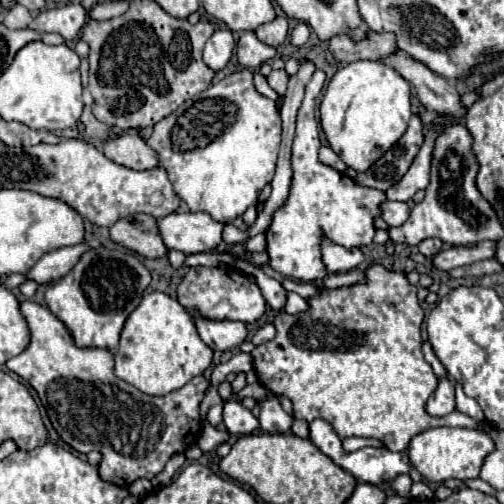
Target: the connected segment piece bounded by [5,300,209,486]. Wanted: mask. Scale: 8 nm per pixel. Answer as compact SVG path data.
M23 300L21 302L21 314L29 326L29 344L27 348L9 358L5 366L27 380L39 394L47 416L53 424L53 428L59 432L59 436L77 452L89 454L91 450L97 450L103 454L103 460L99 464L99 476L105 482L117 484L117 486L129 486L137 478L153 478L159 474L165 466L165 462L177 454L185 452L199 436L201 432L201 418L199 418L199 402L205 396L205 390L209 382L203 376L195 376L191 382L187 382L183 388L173 390L165 396L149 396L139 392L135 386L119 380L113 372L113 354L103 348L77 348L73 344L73 338L65 324L55 318L49 308L39 306L37 302Z

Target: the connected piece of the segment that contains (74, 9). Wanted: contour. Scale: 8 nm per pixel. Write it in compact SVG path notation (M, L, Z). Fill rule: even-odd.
M67 4L37 14L29 28L37 32L57 32L65 40L75 40L87 22L87 12L81 4Z

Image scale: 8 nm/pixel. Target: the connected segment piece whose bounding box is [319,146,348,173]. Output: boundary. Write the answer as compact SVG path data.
M325 146L325 148L319 150L319 160L321 160L323 164L327 164L327 166L331 166L331 168L334 168L341 173L344 173L348 168L341 158L329 148L329 146Z

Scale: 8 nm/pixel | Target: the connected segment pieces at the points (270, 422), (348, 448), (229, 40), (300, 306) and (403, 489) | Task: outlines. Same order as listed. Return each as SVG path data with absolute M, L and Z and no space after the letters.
M269 394L263 400L257 402L261 408L261 416L259 416L259 426L263 432L289 432L293 418L281 408L279 398Z
M347 438L347 440L343 440L343 450L345 450L345 452L355 452L355 450L366 446L381 448L381 446L384 445L382 442L379 442L379 440L372 438Z
M215 30L203 48L203 60L209 68L221 70L231 60L235 48L235 38L231 30Z
M295 292L287 294L287 302L285 302L285 312L287 314L299 314L299 312L305 312L307 308L309 308L309 304L307 304L305 298L301 298Z
M401 474L401 476L397 476L397 478L391 480L391 488L393 488L399 496L405 496L405 498L409 498L412 484L413 481L409 478L409 474Z

